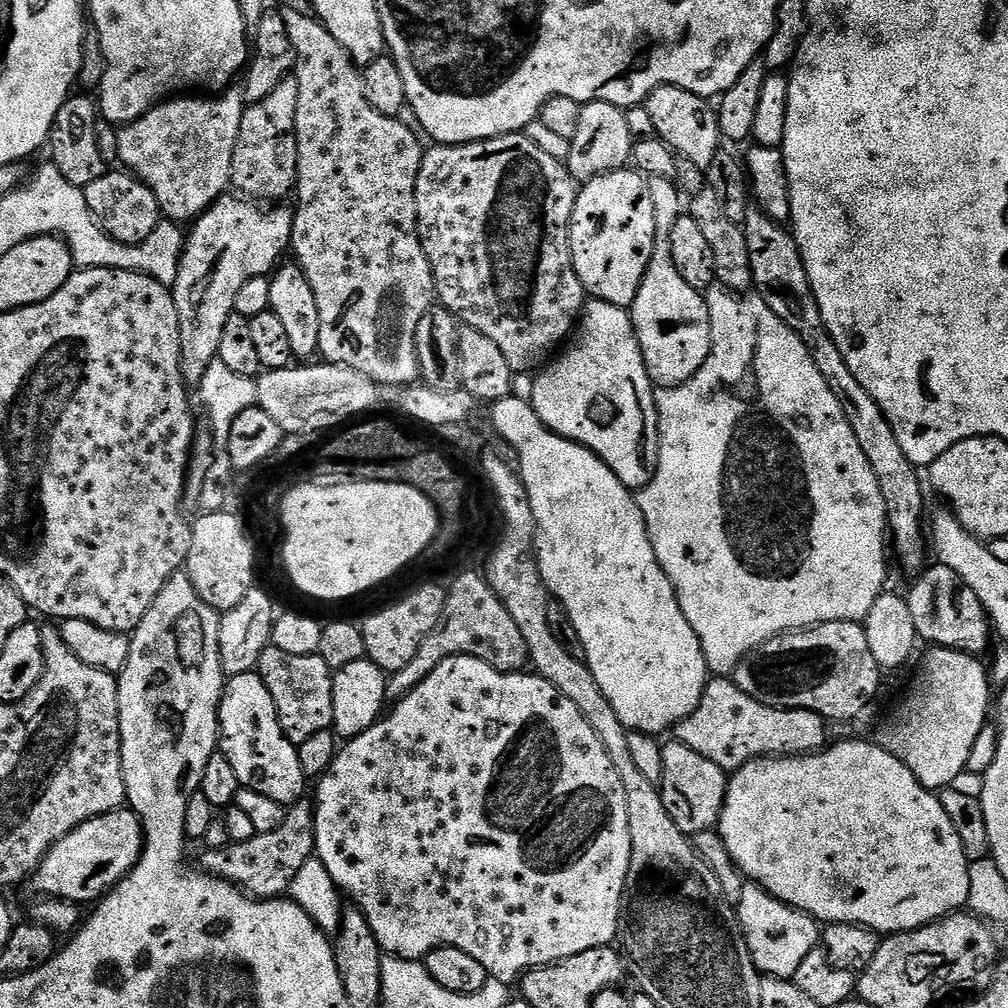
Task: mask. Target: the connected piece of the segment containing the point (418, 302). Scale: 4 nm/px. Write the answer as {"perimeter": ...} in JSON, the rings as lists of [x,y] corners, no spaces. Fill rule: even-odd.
{"perimeter":[[[289,8],[283,9],[282,15],[286,22],[286,34],[290,34],[290,42],[296,51],[294,75],[298,82],[298,114],[296,115],[298,166],[296,167],[294,196],[295,199],[300,199],[300,205],[295,205],[294,208],[290,248],[293,253],[296,251],[295,263],[299,264],[301,270],[306,274],[306,278],[310,282],[310,290],[314,290],[314,302],[318,302],[319,355],[327,363],[341,364],[350,370],[356,370],[358,374],[370,378],[385,389],[396,388],[395,390],[400,390],[421,379],[418,350],[416,349],[418,322],[422,322],[422,318],[438,300],[436,279],[432,273],[430,262],[422,250],[422,242],[416,225],[416,183],[426,148],[425,145],[420,145],[419,138],[403,124],[403,119],[387,116],[374,110],[374,106],[370,106],[364,93],[364,77],[361,69],[349,56],[348,51],[328,33],[315,15],[298,14],[298,10],[290,10]]]}

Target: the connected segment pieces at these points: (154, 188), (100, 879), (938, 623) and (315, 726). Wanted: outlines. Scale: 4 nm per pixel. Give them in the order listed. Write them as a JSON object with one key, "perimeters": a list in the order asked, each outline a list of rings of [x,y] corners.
{"perimeters":[[[[236,86],[209,96],[180,94],[161,100],[149,112],[119,129],[119,163],[158,198],[161,213],[169,221],[195,221],[229,191],[234,146],[238,143],[238,130],[242,130],[245,107],[244,93]]],[[[131,807],[115,808],[101,816],[90,818],[82,822],[66,838],[62,838],[43,858],[30,877],[32,888],[44,898],[54,900],[71,900],[73,904],[81,906],[91,905],[101,897],[112,891],[113,886],[122,879],[132,867],[140,860],[144,851],[144,828],[140,825],[140,817],[132,811]]],[[[936,562],[925,568],[924,573],[911,581],[912,589],[906,592],[911,617],[914,618],[916,635],[921,641],[938,648],[953,648],[955,652],[981,654],[994,640],[994,629],[988,611],[982,606],[978,594],[954,574],[945,564]]],[[[269,646],[262,650],[258,671],[270,698],[274,698],[282,730],[291,744],[299,746],[313,734],[327,732],[334,718],[334,670],[322,662],[319,654],[286,654]]]]}

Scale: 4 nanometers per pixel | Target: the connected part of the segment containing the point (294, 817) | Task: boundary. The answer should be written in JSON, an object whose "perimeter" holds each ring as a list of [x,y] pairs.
{"perimeter":[[[297,802],[285,811],[278,830],[258,832],[254,838],[237,844],[229,842],[224,848],[205,851],[199,867],[210,876],[227,880],[241,892],[258,900],[275,900],[291,889],[294,878],[316,850],[316,813],[311,803]]]}

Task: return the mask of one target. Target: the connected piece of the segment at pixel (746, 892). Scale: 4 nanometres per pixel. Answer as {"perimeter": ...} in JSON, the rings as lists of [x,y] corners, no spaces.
{"perimeter":[[[748,882],[741,887],[740,903],[735,905],[735,910],[752,961],[765,977],[778,980],[795,977],[798,966],[802,966],[806,959],[806,954],[810,954],[810,950],[821,943],[822,928],[817,921],[774,898],[759,884]]]}

